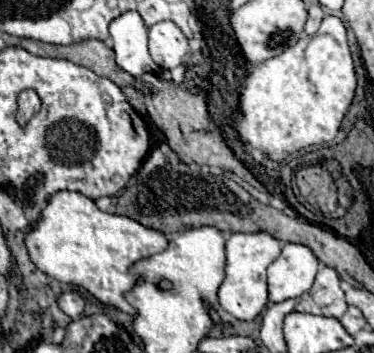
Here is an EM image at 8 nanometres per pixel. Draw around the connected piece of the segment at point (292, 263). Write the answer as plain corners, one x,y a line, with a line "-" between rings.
284,243
280,257
268,267
270,301
280,303
306,293
316,277
318,259
314,253
296,243

